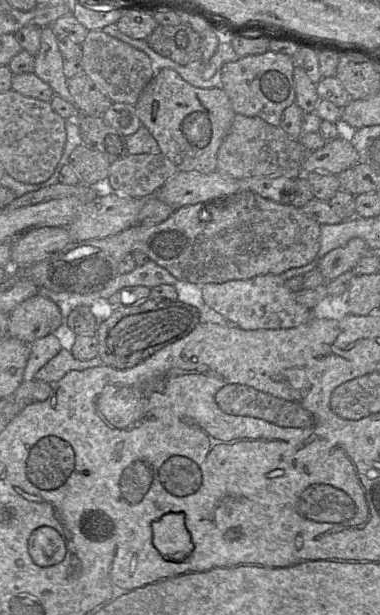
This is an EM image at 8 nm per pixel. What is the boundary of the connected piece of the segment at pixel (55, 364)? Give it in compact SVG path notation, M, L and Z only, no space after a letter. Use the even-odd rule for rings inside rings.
M62 348L56 356L39 369L33 380L52 383L60 380L69 371L85 370L103 364L98 355L90 360L79 360L73 356L71 351Z

